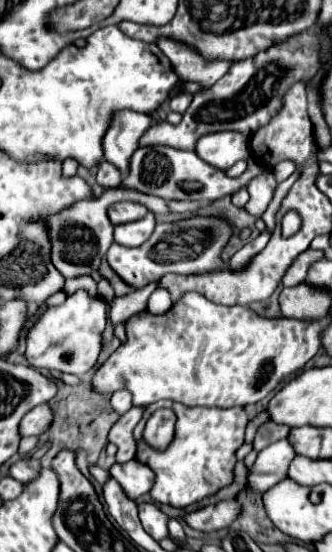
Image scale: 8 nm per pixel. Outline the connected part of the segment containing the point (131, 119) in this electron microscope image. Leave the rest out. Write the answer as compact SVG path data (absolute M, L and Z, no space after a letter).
M121 110L113 114L109 130L103 138L103 152L109 162L113 162L121 174L127 174L129 170L129 158L137 150L139 138L143 132L153 124L153 120L147 114Z

